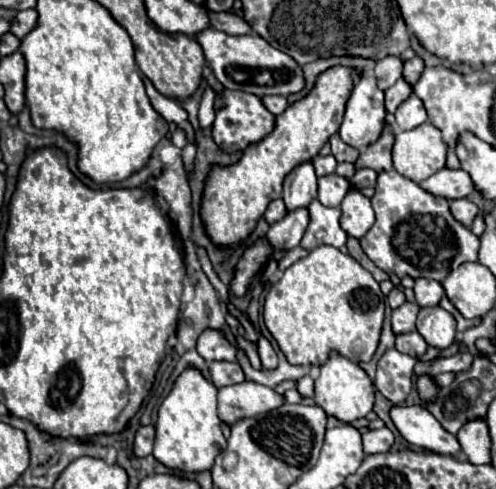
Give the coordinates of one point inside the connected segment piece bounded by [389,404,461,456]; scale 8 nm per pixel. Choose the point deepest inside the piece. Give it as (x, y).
(416, 424)

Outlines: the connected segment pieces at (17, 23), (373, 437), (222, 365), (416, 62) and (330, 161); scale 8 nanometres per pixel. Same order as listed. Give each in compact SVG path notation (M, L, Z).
M35 8L21 10L21 12L17 12L17 16L13 16L9 22L11 22L11 32L13 32L17 38L23 38L29 30L33 30L33 26L35 26L35 22L37 22L37 10L35 10Z
M389 428L369 430L363 434L363 450L365 454L383 454L393 446L393 432Z
M225 360L223 362L211 362L209 372L211 372L211 380L217 388L245 382L245 374L237 362L225 362Z
M419 56L407 60L407 62L405 62L405 68L403 68L403 78L405 78L409 84L415 84L417 78L421 76L423 68L425 68L425 62L423 62Z
M317 156L313 158L313 166L315 166L315 172L317 176L327 176L327 174L333 174L335 168L337 168L337 160L335 156Z

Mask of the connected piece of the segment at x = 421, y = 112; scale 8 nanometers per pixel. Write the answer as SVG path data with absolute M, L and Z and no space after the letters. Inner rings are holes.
M411 94L395 112L395 118L397 118L397 128L399 130L413 130L417 128L419 124L427 122L427 112L425 112L425 106L423 102Z

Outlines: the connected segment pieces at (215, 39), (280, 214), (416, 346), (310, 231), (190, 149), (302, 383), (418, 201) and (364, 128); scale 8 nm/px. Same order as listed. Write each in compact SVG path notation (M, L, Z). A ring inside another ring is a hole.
M207 28L201 34L197 34L195 40L201 44L205 58L209 62L209 66L213 68L215 78L229 90L243 90L243 92L251 92L257 96L269 96L269 94L289 96L289 94L301 92L305 88L303 68L289 54L285 54L285 52L273 48L269 42L265 42L265 38L261 38L259 34L229 36L215 28ZM255 70L269 70L273 74L271 84L255 84L251 78L247 78Z
M277 198L277 200L273 200L269 206L267 206L267 212L265 212L265 218L267 218L267 222L269 224L273 224L273 222L277 222L277 220L281 220L281 218L285 218L285 214L287 214L287 208L285 208L285 202L281 200L281 198Z
M419 332L397 334L397 350L409 356L423 356L427 350L427 342L425 338L421 338Z
M313 200L309 204L309 214L311 214L311 222L301 240L303 248L313 250L323 244L329 244L335 248L345 246L349 236L341 228L341 208L329 208Z
M187 144L185 148L183 148L183 152L181 152L181 158L183 158L183 166L185 166L185 170L187 170L187 174L191 174L193 172L193 160L195 160L195 144Z
M308 375L297 381L298 392L306 398L314 397L314 380Z
M397 170L379 172L371 202L377 222L369 234L361 238L361 246L381 270L393 272L399 278L407 274L443 282L445 276L463 262L477 262L479 238L451 216L449 202L423 190Z
M361 76L355 82L347 100L347 110L339 134L343 130L343 142L353 148L367 148L377 142L385 128L385 94L377 86L375 76Z

